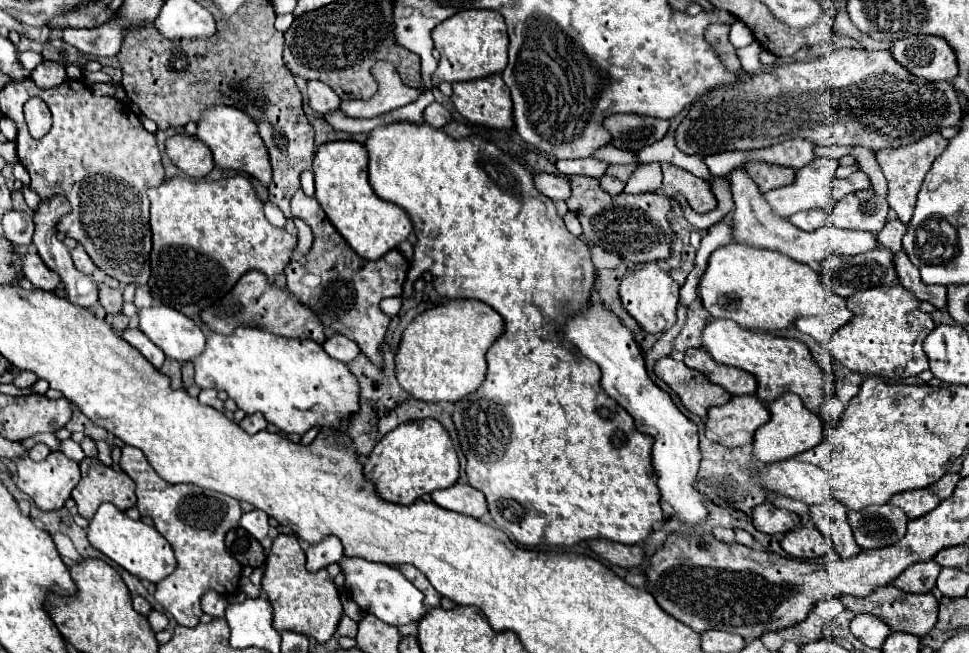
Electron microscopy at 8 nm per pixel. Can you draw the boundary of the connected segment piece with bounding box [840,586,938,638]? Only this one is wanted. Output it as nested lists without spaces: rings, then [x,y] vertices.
[[[884,586],[874,590],[870,596],[866,598],[854,598],[854,596],[842,596],[840,598],[842,604],[852,610],[854,614],[872,614],[878,616],[880,620],[884,620],[892,630],[896,632],[906,632],[906,634],[914,634],[914,636],[926,636],[934,624],[936,624],[936,616],[938,616],[938,600],[928,592],[928,594],[906,594],[902,590],[898,590],[896,586]]]

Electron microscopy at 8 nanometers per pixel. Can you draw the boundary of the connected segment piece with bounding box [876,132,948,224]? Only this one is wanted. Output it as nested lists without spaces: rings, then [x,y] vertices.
[[[938,132],[938,134],[930,134],[914,144],[908,144],[908,146],[900,146],[896,150],[880,150],[876,152],[876,158],[878,158],[878,164],[888,180],[888,202],[890,202],[890,208],[898,214],[898,220],[902,220],[904,224],[910,222],[912,218],[912,210],[914,210],[914,204],[916,204],[916,194],[924,182],[924,176],[928,174],[932,162],[944,152],[944,148],[948,146],[948,140]]]

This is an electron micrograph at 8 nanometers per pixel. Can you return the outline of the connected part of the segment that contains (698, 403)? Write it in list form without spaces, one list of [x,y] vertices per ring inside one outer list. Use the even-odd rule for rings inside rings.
[[[670,356],[660,358],[654,372],[680,396],[686,410],[700,418],[706,418],[712,406],[722,406],[732,398],[724,388],[712,384],[702,372],[690,370],[684,362],[676,362]]]

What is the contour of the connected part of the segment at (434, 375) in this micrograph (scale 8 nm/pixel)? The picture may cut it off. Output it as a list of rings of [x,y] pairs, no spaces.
[[[446,300],[418,314],[402,332],[396,350],[396,378],[412,396],[426,402],[454,402],[474,392],[486,376],[486,352],[500,336],[504,320],[478,300]]]

